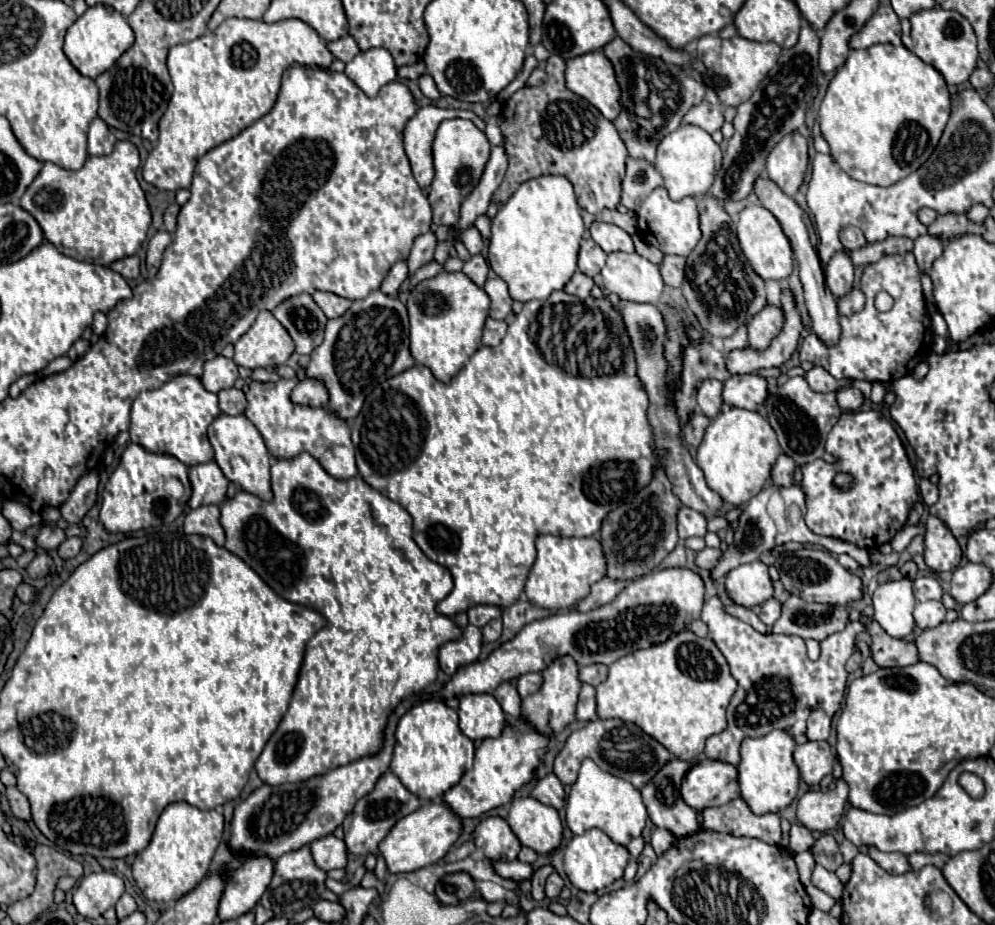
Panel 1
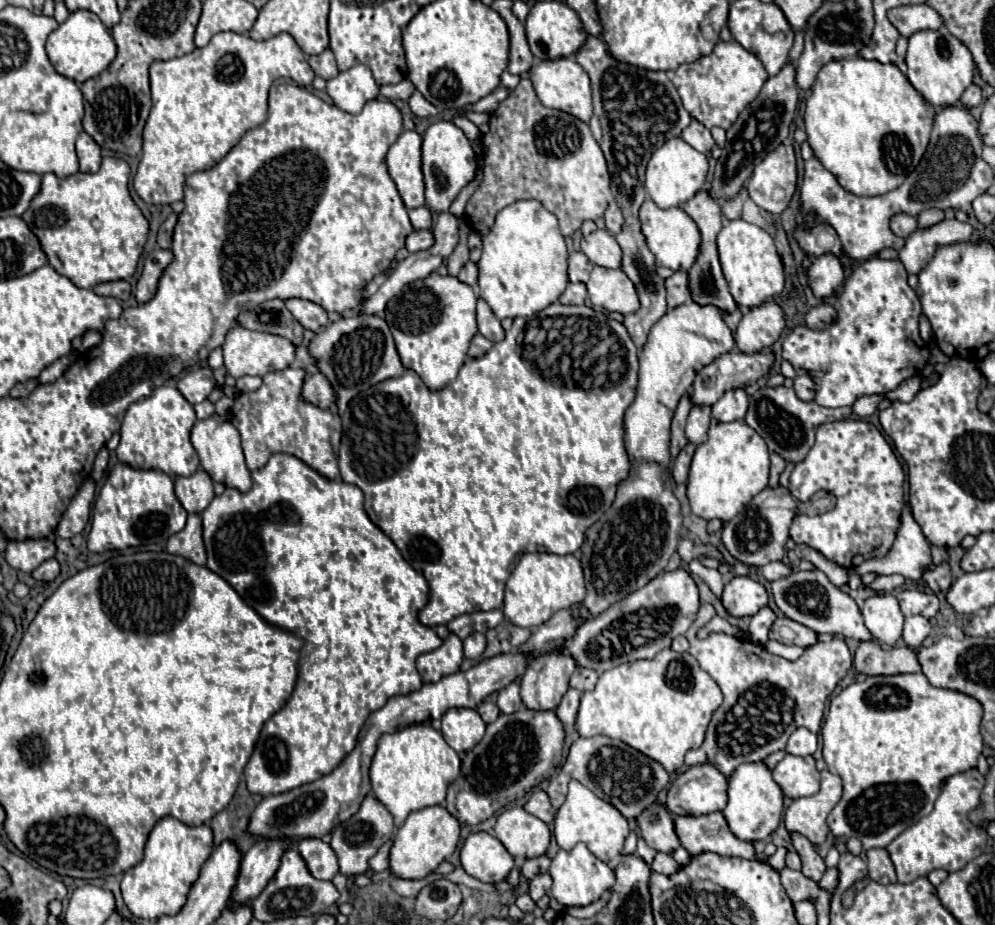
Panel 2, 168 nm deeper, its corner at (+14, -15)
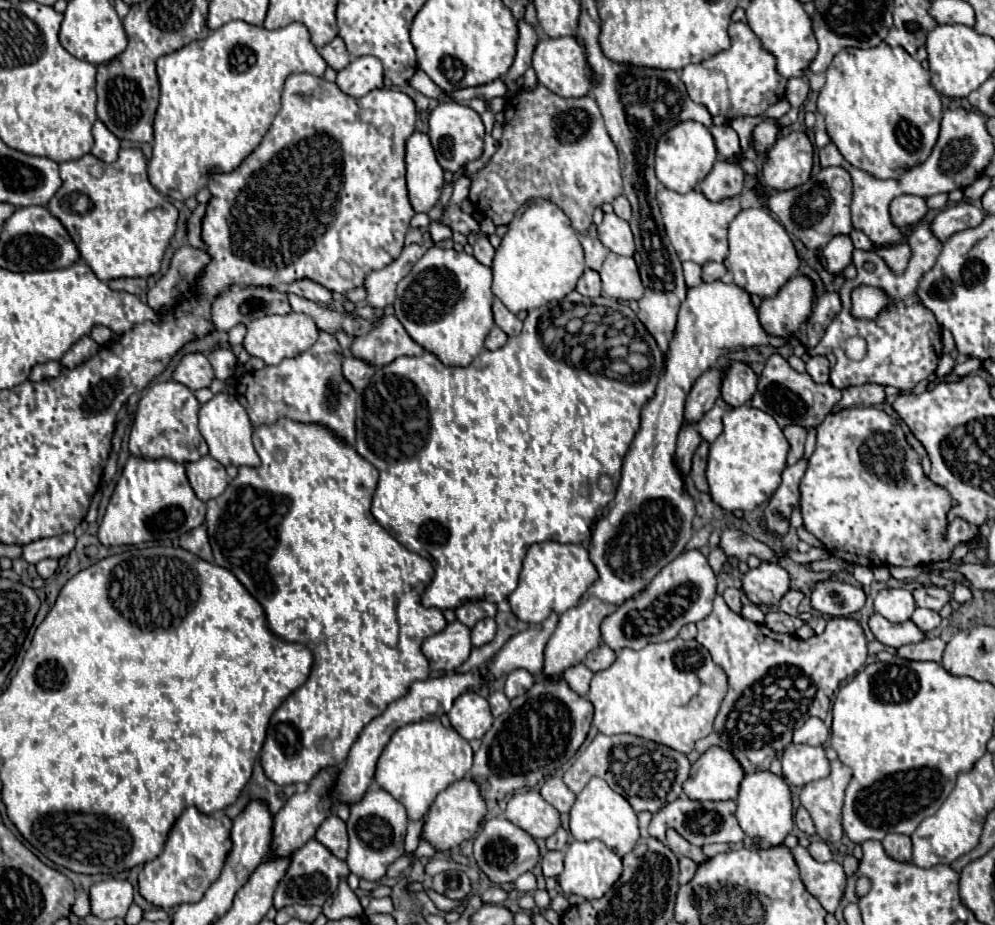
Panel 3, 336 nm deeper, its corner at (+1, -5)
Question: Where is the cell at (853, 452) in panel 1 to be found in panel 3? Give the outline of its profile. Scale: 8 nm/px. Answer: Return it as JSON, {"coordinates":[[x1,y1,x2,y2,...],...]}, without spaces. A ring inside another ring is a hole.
{"coordinates":[[843,408,839,412,827,414,825,422,817,428,817,448,815,448,813,456,809,458,809,466,807,466,805,476,801,480,801,514,803,514,805,528,825,544,829,554,843,558,851,564,861,564,861,566,891,566,891,564,895,564,895,566,917,566,919,564,921,566,921,564,933,562,933,560,945,560,951,556,951,550,955,544,959,544,959,542,971,544,979,532,977,526,973,526,961,518,957,518,955,522,947,522,947,510,951,506,953,506,953,500,949,498,947,490,943,488,943,496,941,496,941,490,937,486,933,486,933,482,923,474,919,456,907,444,899,422,891,416,887,416,883,410,879,410,879,408]]}

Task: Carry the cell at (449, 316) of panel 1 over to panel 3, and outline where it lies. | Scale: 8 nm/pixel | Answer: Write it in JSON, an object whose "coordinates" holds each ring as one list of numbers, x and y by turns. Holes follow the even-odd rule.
{"coordinates":[[433,246,399,282,395,316,409,336,445,366,465,368,483,350,483,340,495,326,491,302,491,268,481,266,481,262,465,252]]}

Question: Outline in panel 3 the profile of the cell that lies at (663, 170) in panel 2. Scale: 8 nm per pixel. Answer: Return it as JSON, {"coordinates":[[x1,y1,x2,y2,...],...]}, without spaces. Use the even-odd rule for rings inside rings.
{"coordinates":[[681,122,673,130,669,130,661,140,657,142,655,152,655,172,659,182,679,194,687,194,691,190,697,190,701,180,709,174,713,164,717,162,717,148,713,142,711,132,699,124,699,122]]}

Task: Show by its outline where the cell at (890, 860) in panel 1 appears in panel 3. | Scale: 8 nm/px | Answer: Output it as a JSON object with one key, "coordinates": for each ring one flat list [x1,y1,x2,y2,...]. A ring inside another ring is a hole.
{"coordinates":[[887,834,881,840,885,852,899,862,911,862,911,838,903,834]]}

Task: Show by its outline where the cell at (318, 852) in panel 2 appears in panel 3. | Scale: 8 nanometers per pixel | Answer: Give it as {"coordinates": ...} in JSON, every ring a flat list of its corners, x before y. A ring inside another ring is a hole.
{"coordinates":[[329,816,319,828,315,838,339,860,347,858,347,830,345,824,339,820,339,816]]}

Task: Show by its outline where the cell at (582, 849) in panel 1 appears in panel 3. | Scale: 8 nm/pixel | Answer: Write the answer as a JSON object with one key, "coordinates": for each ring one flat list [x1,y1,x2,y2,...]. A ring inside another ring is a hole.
{"coordinates":[[589,840,589,842,573,842,567,852,565,852,565,870,557,878,561,890,565,896,577,894,587,900,601,898,605,892,611,890,611,886,619,880,623,868,621,868,621,858,607,848,599,840]]}

